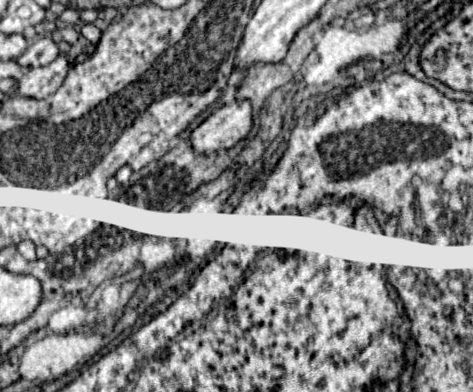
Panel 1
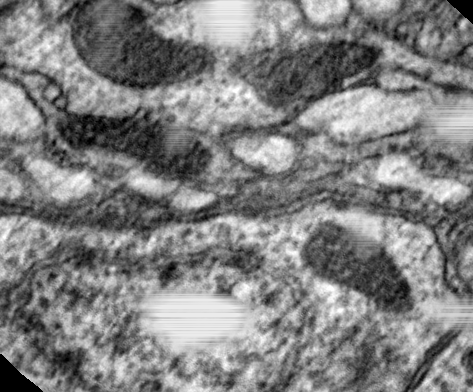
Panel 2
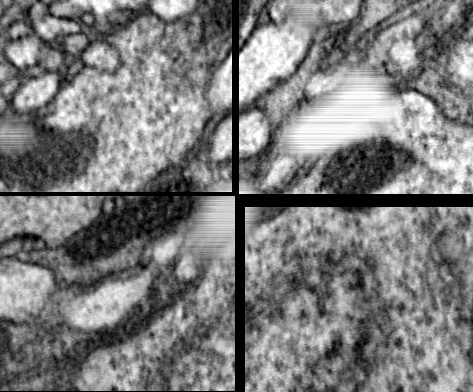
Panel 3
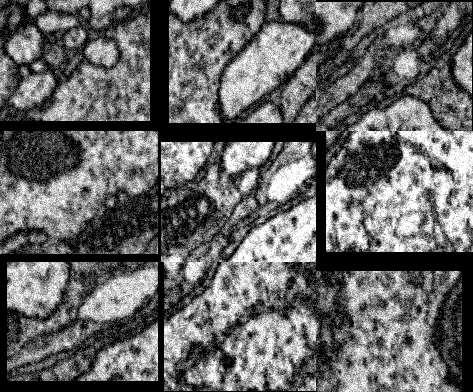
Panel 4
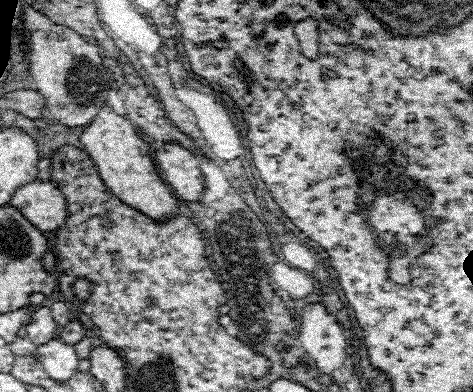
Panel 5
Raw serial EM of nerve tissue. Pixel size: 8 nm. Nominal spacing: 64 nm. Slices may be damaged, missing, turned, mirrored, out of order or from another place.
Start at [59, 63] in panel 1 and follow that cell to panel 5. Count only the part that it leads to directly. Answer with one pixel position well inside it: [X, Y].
[107, 365]

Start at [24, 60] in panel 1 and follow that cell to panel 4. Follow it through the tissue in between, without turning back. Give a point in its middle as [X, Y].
[54, 55]

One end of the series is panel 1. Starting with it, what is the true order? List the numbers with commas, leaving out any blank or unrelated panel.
1, 2, 3, 4, 5

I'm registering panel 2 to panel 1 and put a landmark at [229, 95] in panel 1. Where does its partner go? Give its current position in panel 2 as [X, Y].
[287, 128]

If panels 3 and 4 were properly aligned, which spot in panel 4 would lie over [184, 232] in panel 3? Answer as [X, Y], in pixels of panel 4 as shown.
[189, 244]

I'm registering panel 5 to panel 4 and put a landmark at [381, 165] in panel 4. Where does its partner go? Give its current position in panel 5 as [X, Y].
[244, 60]

